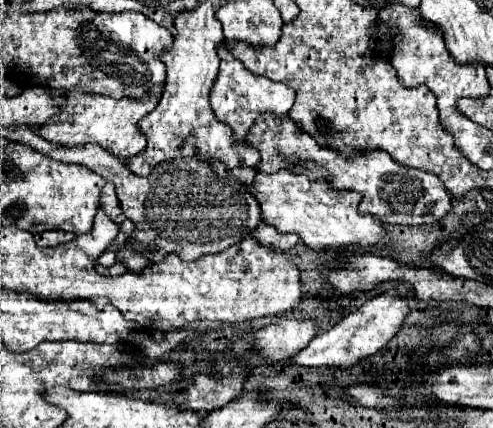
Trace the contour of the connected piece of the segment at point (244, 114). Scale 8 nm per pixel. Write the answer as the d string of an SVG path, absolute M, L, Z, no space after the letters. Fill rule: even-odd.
M222 43L218 45L218 57L220 57L220 71L218 71L218 77L210 91L210 103L212 103L212 111L218 117L218 121L226 123L232 129L234 141L238 141L238 143L246 141L250 127L256 123L256 119L260 115L266 115L266 113L270 113L274 117L288 115L288 111L292 109L292 103L294 103L294 97L296 97L294 89L290 89L284 83L268 81L266 77L250 73L240 61L236 61L232 57L232 53Z

